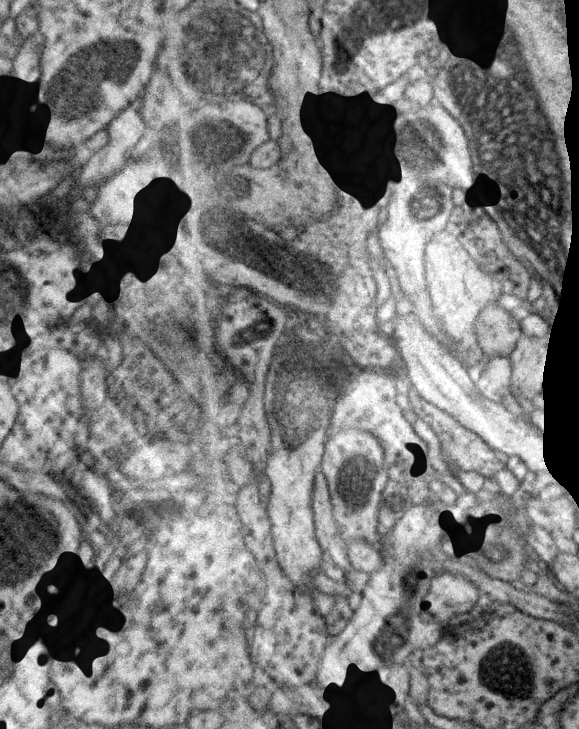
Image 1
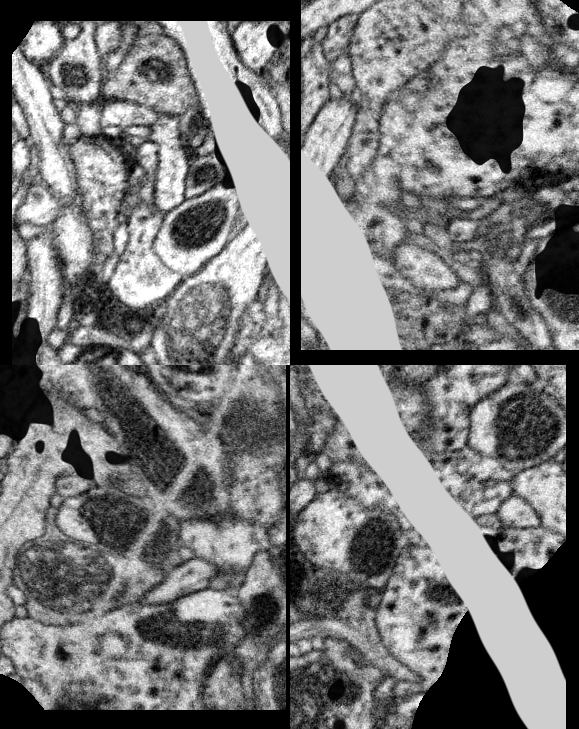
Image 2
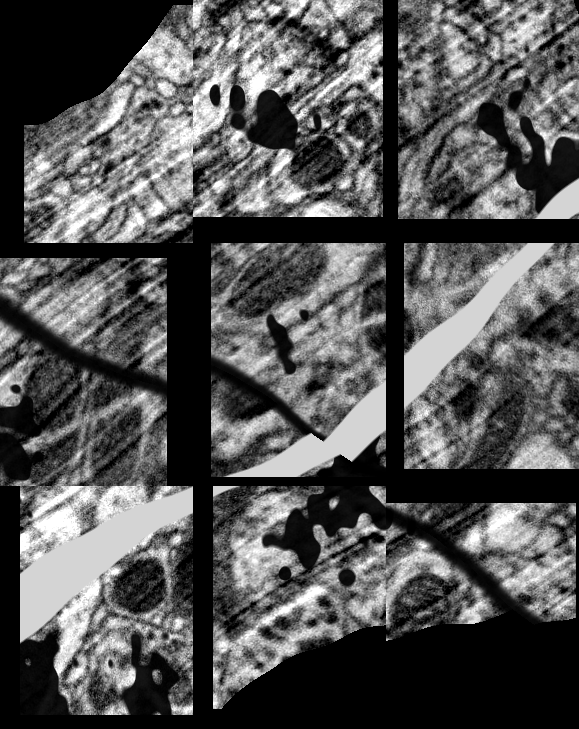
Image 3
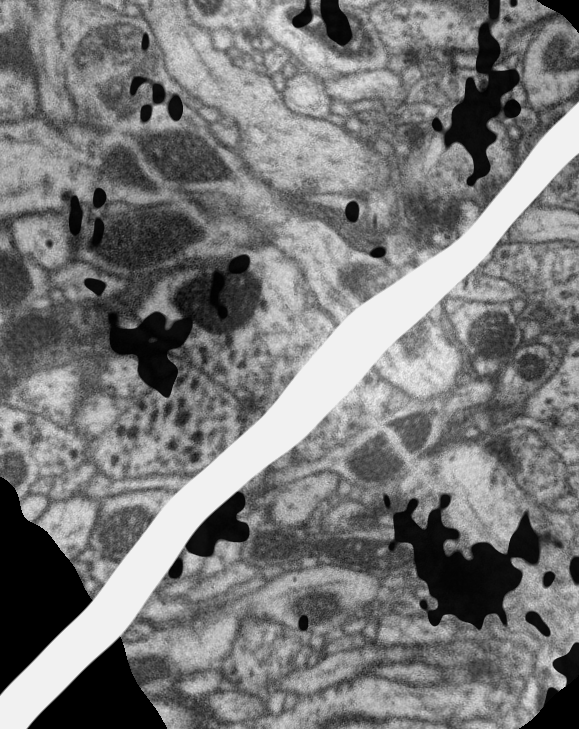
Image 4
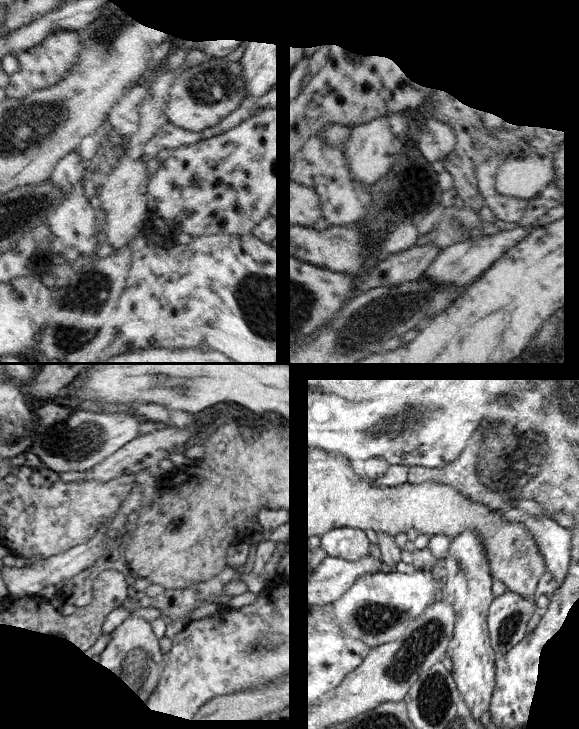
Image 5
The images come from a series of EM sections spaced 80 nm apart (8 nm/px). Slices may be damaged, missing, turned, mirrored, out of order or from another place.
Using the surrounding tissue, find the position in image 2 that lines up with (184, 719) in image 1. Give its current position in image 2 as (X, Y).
(546, 56)

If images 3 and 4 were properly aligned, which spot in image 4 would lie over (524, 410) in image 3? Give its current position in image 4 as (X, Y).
(374, 565)

